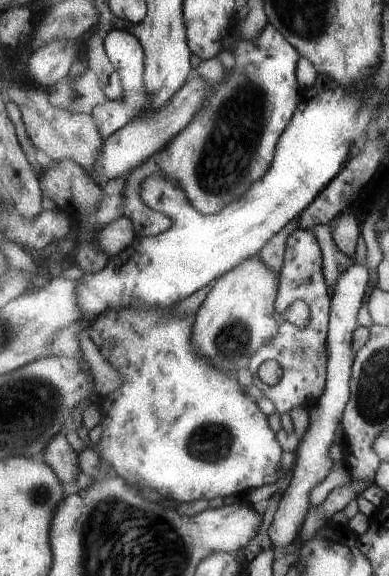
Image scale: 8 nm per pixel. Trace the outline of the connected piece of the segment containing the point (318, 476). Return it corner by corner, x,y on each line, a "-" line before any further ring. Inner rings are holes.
354,262
338,278
338,282
334,286
331,336
328,339
329,376
327,386
324,396
318,402
318,407
310,410
309,427
296,453
292,478
287,490
282,495
274,522
270,526
272,545
276,550
285,549
285,547
295,542
297,536
300,536
308,511
312,508
310,493
330,474
330,470
336,464
331,460
329,452
332,444
336,444
334,442
336,430
339,425
343,426
342,420
344,420
344,414
346,414
346,407
350,404
350,398
352,398
352,377
354,376
354,365
359,353
359,348
356,346
356,330
360,327
358,312
365,305
364,296
368,291
368,284
370,284
368,266
364,266
360,262

